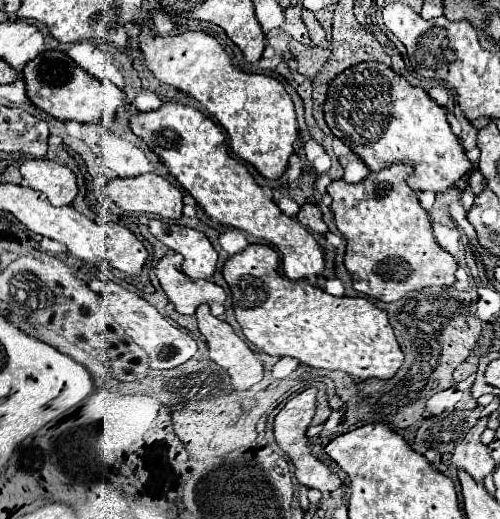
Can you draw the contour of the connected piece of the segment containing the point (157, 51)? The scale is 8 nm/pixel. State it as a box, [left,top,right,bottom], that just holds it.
[139,27,299,179]

